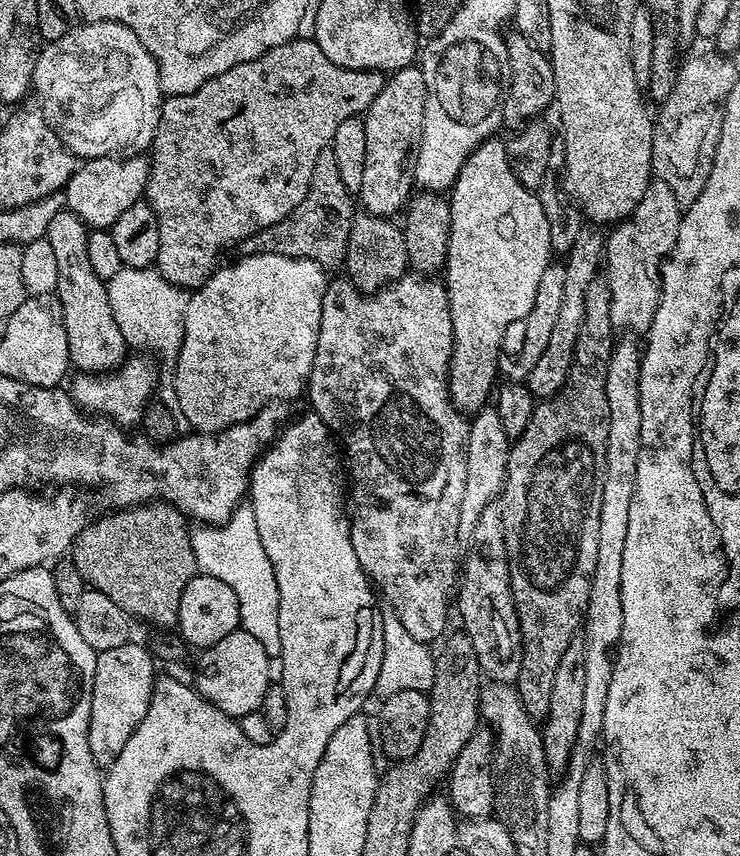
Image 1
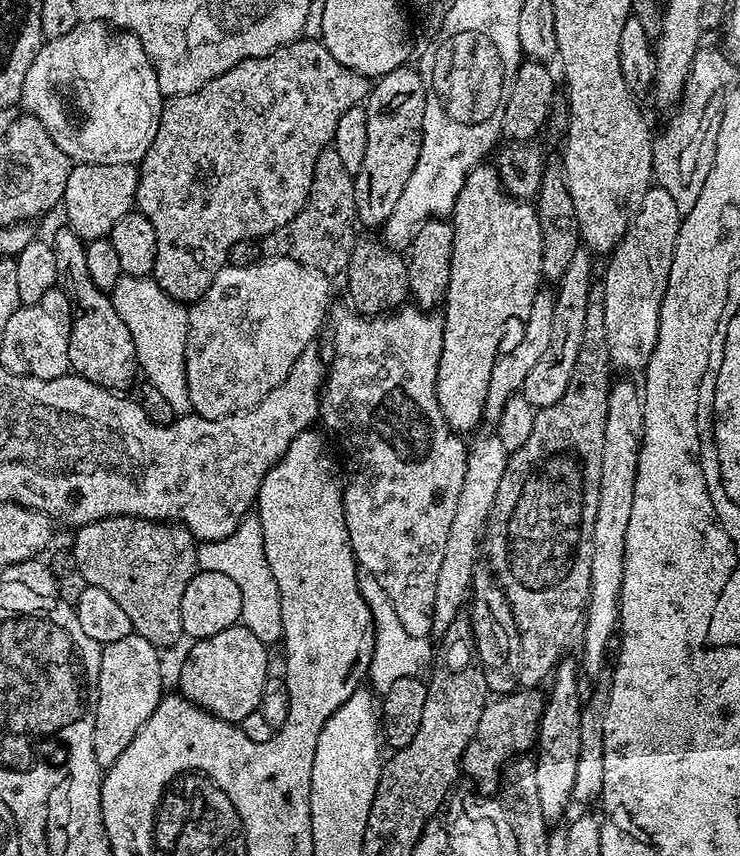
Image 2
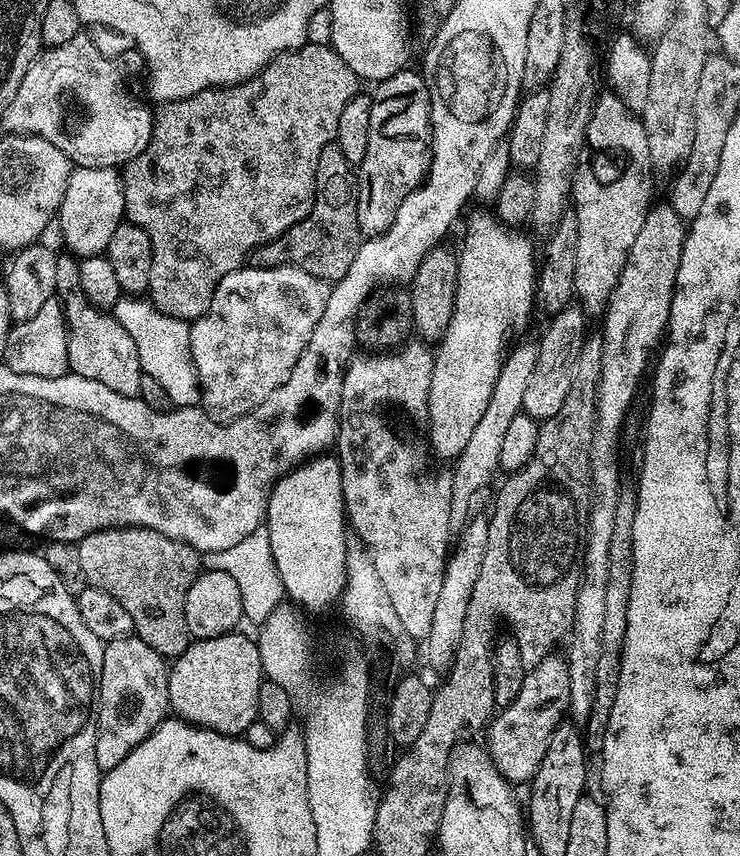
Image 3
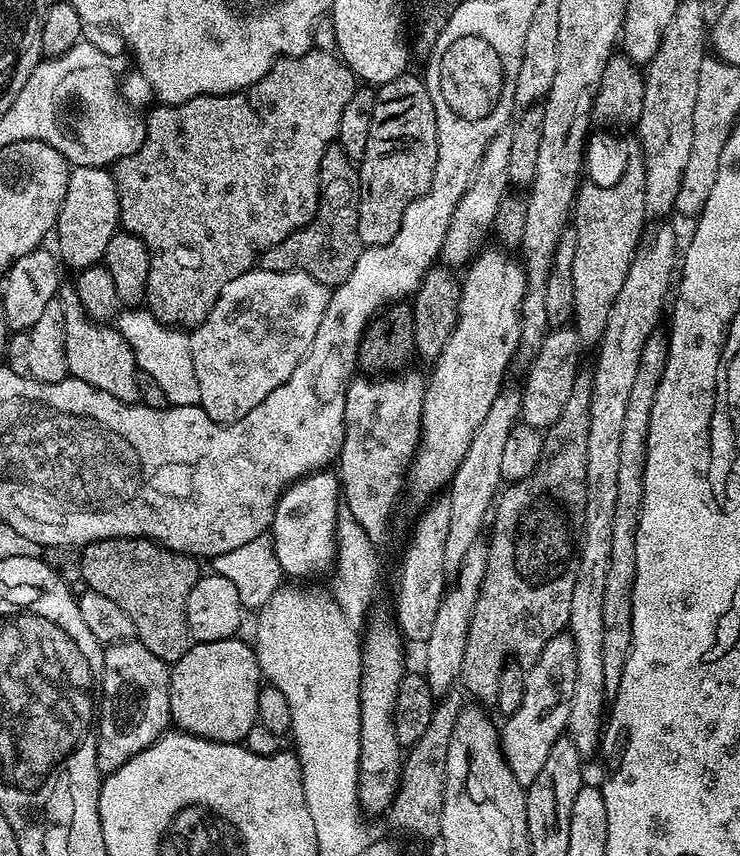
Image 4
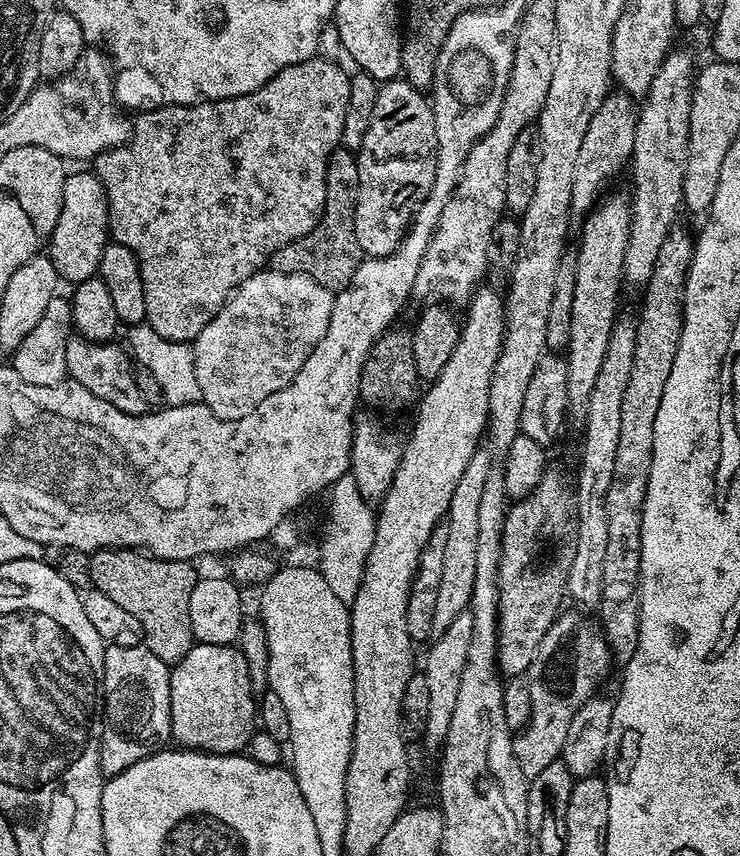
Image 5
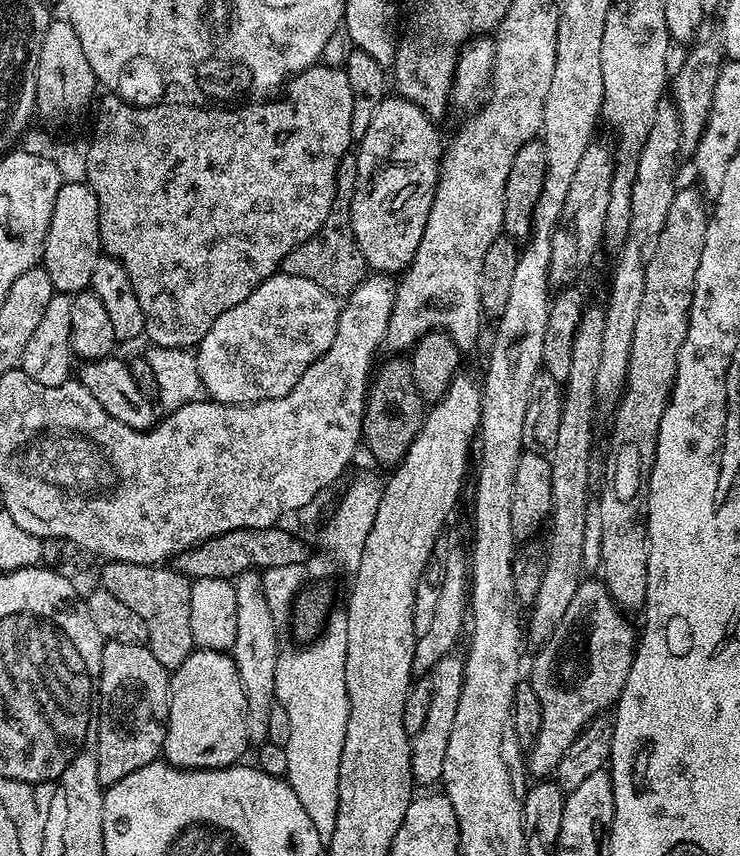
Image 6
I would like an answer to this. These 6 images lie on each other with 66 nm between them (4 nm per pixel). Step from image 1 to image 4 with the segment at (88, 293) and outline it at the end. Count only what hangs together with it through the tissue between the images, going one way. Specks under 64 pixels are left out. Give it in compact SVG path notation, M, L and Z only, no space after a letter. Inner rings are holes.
M61 283L58 298L62 302L62 310L64 311L66 366L68 367L69 377L74 380L86 382L98 390L106 390L106 394L114 394L114 398L118 398L127 404L137 403L140 400L140 391L138 390L138 382L136 381L138 369L135 354L129 342L126 342L123 334L111 323L91 320L86 314L86 310L82 310L82 302L78 302L78 294L71 283Z

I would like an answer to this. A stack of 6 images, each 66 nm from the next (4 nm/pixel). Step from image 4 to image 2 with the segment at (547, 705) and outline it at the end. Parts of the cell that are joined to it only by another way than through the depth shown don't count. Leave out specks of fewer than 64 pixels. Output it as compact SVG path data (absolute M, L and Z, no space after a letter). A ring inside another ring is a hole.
M517 690L493 701L493 704L492 701L485 703L482 718L478 718L478 730L472 741L468 743L468 749L464 751L462 772L465 777L473 776L476 780L494 779L495 781L501 766L527 753L528 747L531 749L537 743L537 732L545 705L543 695ZM496 767L498 767L497 772Z

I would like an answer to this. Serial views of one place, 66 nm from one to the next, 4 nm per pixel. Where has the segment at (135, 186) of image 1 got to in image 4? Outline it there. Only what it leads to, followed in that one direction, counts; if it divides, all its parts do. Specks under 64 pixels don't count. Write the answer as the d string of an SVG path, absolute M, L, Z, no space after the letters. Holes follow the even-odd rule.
M73 167L68 173L66 198L56 219L55 251L59 259L72 270L89 268L103 261L110 238L120 228L120 207L116 177L108 168Z

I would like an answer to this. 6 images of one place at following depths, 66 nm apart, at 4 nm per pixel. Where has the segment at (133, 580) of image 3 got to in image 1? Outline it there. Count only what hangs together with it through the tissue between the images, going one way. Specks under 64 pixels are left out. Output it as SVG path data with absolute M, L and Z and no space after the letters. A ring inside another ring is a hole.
M153 502L151 504L138 504L134 508L121 508L119 510L109 511L109 516L100 516L93 524L85 523L80 532L76 535L76 543L70 549L70 559L78 566L78 574L82 574L85 585L89 588L96 588L106 598L111 598L117 606L122 606L122 610L127 612L133 621L145 620L148 624L153 624L156 628L176 628L180 623L180 605L184 603L184 591L196 575L198 569L194 550L192 549L192 534L190 531L189 517L183 512L178 511L172 504L163 502Z

